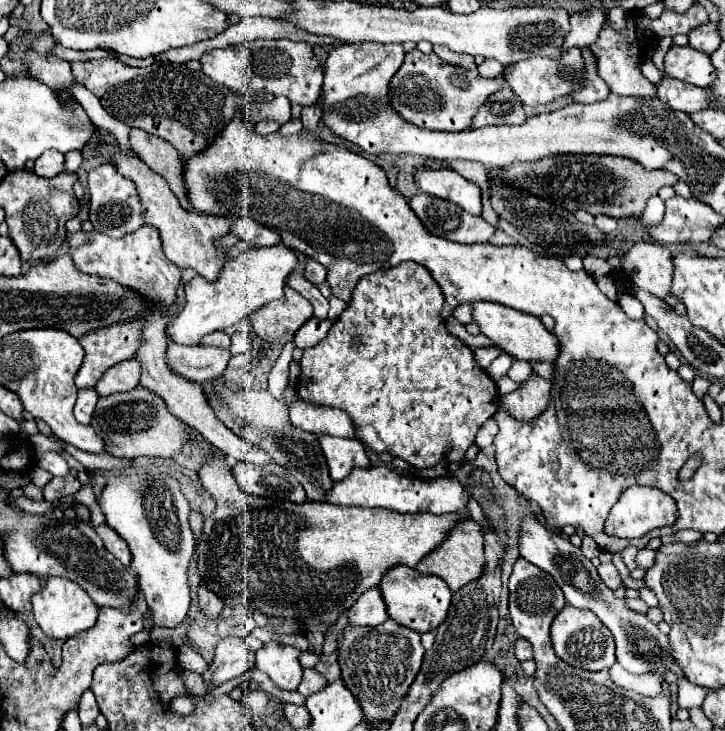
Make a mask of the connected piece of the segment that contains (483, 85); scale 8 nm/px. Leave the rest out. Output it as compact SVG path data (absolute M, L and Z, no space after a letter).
M413 49L405 55L403 65L393 75L389 85L391 107L405 121L431 131L465 131L469 129L471 117L477 113L477 109L491 93L499 91L505 85L505 79L483 79L477 71L449 65L435 53L425 55L419 49Z

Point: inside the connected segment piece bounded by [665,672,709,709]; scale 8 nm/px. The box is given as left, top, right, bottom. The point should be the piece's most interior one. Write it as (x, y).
(689, 695)

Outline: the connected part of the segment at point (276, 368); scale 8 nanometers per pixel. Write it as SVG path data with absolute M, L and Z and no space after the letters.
M289 343L283 347L279 359L275 361L271 373L269 373L269 387L267 391L277 397L277 399L283 399L283 393L285 389L289 387L289 363L291 363L291 353L293 353L295 345Z

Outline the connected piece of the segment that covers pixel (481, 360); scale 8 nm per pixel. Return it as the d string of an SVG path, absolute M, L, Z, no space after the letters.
M479 347L473 351L475 353L475 361L483 367L483 369L489 369L491 361L501 353L497 347Z

